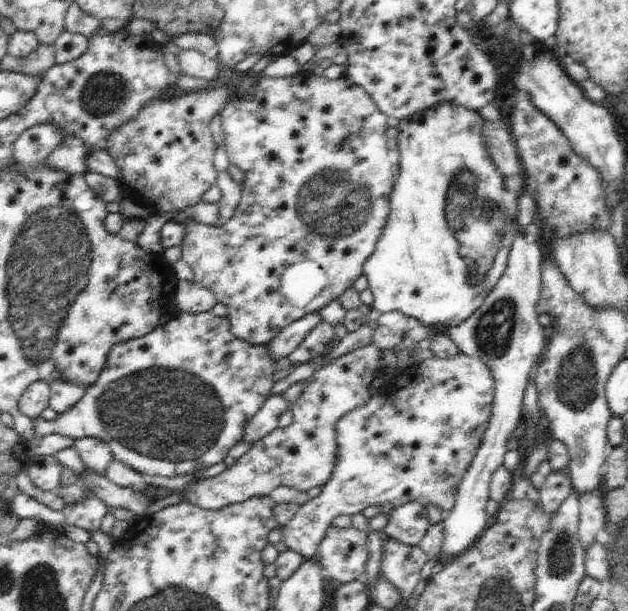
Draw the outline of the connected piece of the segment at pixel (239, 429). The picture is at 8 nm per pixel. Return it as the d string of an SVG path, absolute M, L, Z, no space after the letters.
M175 313L167 317L165 325L157 325L151 333L127 343L115 345L105 361L93 387L87 387L85 395L55 421L33 421L33 437L45 437L59 433L71 439L93 437L105 441L113 453L113 461L119 461L141 475L179 477L203 473L219 465L231 447L243 439L243 431L251 417L269 397L269 387L275 383L271 377L277 371L277 363L271 361L265 345L253 347L235 339L229 331L225 317L213 317L209 313L187 315Z

